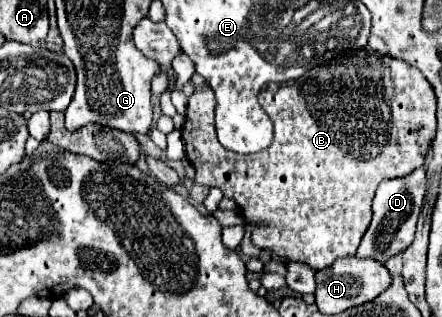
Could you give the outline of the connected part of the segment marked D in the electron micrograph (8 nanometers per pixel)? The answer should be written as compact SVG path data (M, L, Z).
M414 170L412 174L404 176L404 178L394 178L394 180L384 180L378 190L376 190L376 198L374 198L374 216L372 222L360 242L358 248L358 258L372 258L380 264L384 264L386 260L398 256L400 252L404 252L406 248L412 246L414 242L414 232L416 232L416 220L422 208L422 200L426 194L426 174L424 170Z

